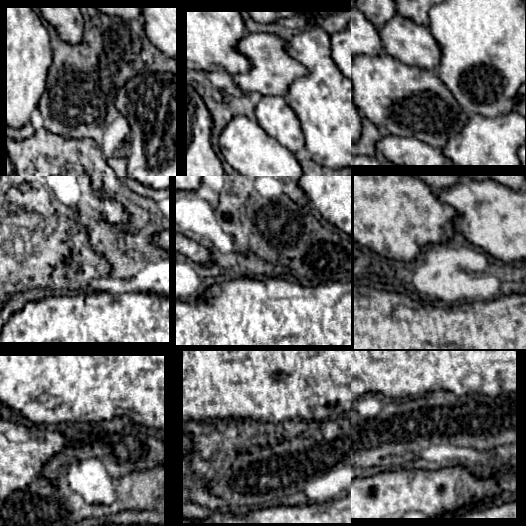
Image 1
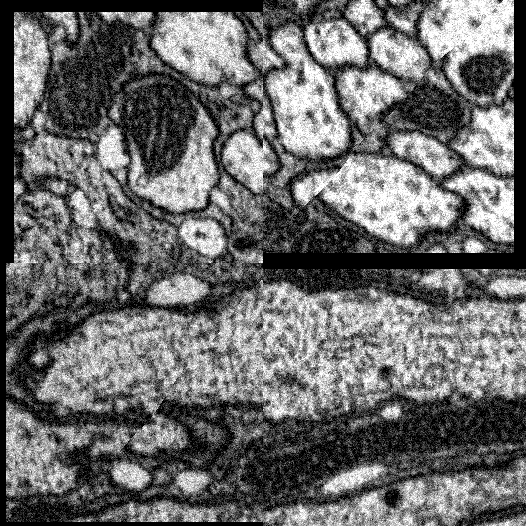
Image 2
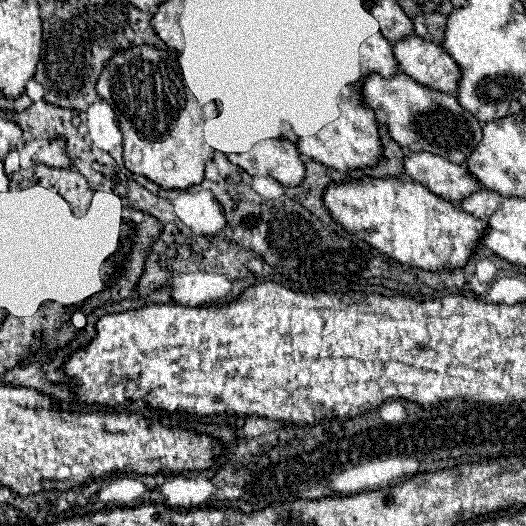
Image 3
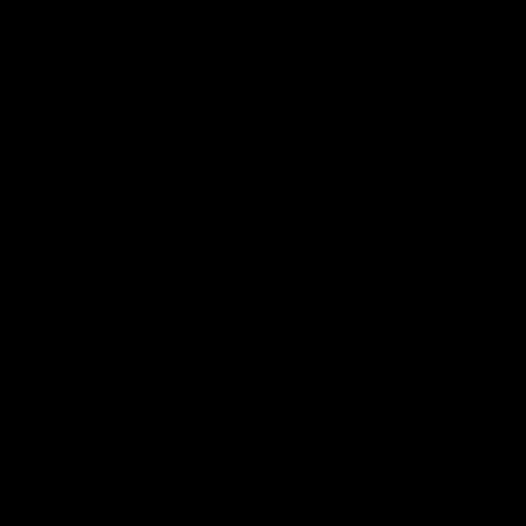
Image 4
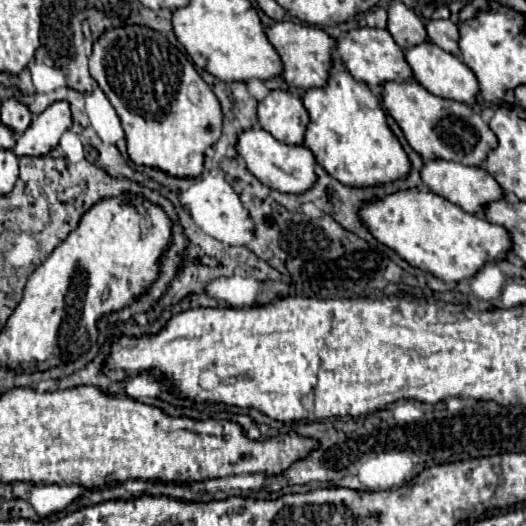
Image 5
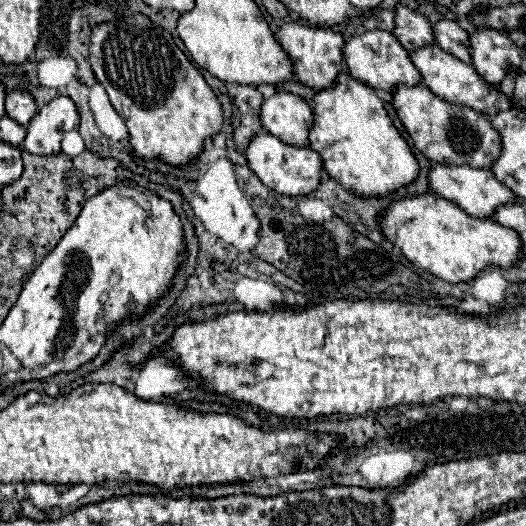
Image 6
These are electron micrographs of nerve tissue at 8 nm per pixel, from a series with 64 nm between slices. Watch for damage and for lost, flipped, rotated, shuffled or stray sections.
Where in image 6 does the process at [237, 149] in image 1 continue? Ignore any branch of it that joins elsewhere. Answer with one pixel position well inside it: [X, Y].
[294, 171]

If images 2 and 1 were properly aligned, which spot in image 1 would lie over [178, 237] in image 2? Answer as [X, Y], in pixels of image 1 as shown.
[164, 209]

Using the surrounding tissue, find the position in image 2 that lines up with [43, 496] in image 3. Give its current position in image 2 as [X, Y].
[41, 500]

